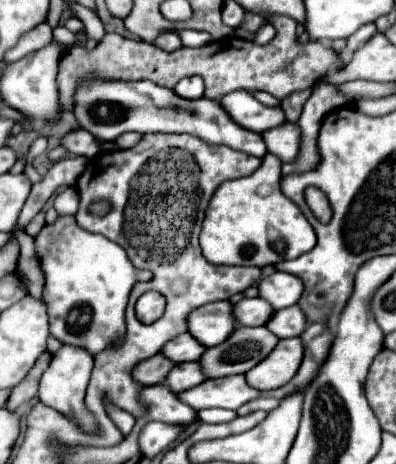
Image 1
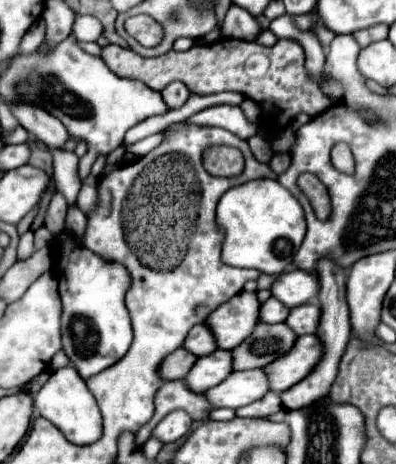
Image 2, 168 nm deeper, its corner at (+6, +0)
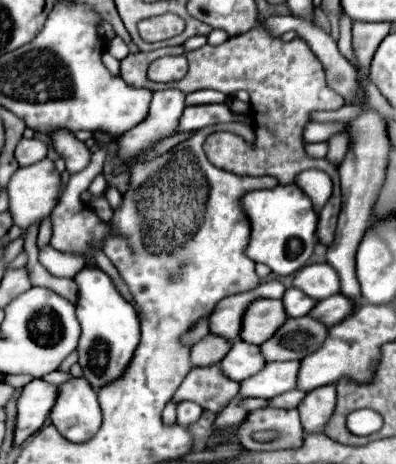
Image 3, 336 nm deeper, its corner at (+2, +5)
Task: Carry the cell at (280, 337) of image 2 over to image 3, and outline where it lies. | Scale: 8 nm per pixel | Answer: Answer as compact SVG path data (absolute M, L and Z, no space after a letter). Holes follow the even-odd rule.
M302 316L302 318L288 318L286 324L266 340L260 350L268 362L272 360L286 360L282 356L306 356L312 354L322 346L326 340L326 330L322 322Z

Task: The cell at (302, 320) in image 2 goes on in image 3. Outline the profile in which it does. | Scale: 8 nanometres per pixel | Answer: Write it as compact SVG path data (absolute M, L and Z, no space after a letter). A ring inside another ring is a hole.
M336 294L318 302L310 312L312 318L318 318L326 326L334 326L344 318L348 318L350 314L354 314L354 300L346 298L344 294Z

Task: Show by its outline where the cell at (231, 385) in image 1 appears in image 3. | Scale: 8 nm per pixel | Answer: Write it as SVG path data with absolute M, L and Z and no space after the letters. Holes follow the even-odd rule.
M268 362L262 372L240 382L240 392L248 398L274 398L296 390L300 362Z

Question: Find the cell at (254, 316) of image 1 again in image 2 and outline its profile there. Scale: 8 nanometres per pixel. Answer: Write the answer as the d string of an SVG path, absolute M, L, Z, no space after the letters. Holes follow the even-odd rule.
M270 297L268 301L264 301L262 305L260 305L260 323L282 323L286 317L288 317L288 307L284 307L278 299L274 299L274 297Z

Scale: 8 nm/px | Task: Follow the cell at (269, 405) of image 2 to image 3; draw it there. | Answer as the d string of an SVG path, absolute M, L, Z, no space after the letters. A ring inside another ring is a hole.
M302 390L284 392L284 394L276 396L276 398L272 398L270 406L274 406L274 408L296 408L302 402L304 396L306 396L306 392L302 392Z

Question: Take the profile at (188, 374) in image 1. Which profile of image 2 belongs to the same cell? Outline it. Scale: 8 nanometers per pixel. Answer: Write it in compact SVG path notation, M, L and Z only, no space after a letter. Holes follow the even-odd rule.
M216 349L214 355L198 357L198 363L194 363L194 367L190 369L190 375L186 375L184 383L186 383L186 387L190 387L190 391L202 393L202 391L222 383L222 379L226 379L230 373L232 373L230 351Z

